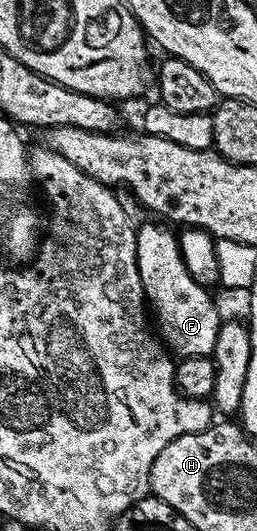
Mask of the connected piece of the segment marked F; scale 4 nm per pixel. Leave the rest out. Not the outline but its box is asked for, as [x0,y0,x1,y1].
[136,220,220,358]

